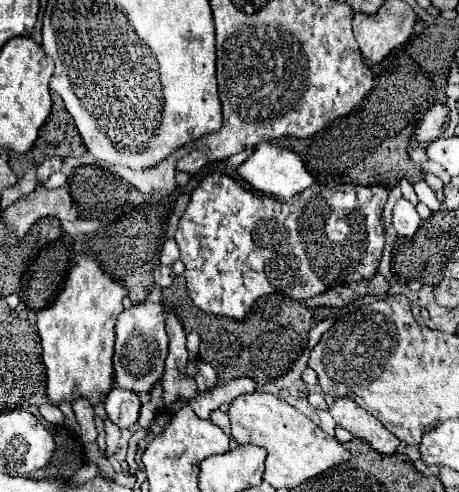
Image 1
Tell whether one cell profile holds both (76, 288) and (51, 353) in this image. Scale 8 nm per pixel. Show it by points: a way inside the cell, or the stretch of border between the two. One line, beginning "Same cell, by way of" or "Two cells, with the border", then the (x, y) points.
Same cell, by way of (59, 332), (47, 346)

